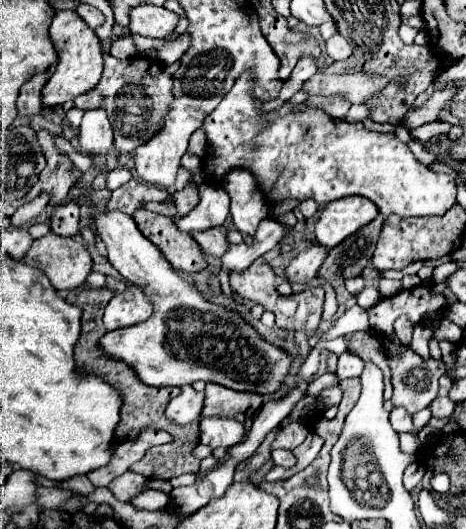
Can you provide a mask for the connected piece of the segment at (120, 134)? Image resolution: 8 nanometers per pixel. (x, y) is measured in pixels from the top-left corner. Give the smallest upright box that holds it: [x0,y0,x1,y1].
[74,57,172,153]

